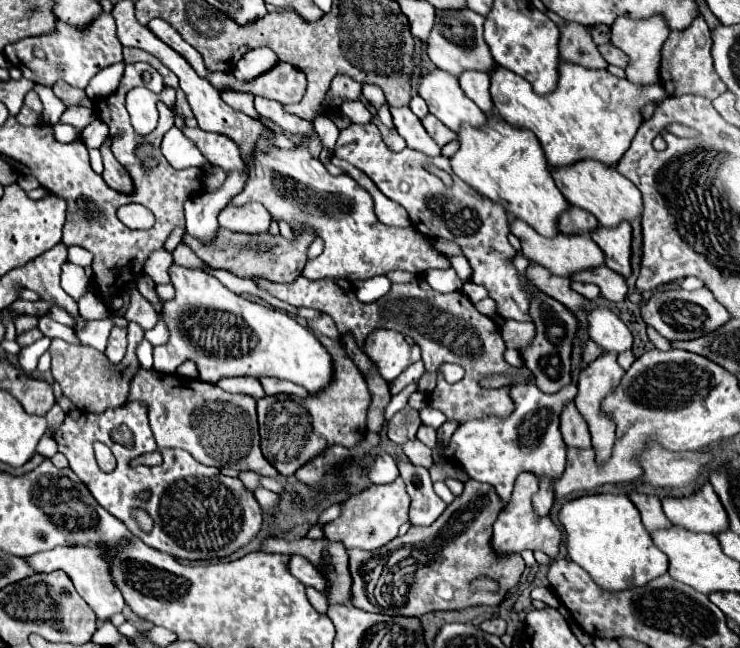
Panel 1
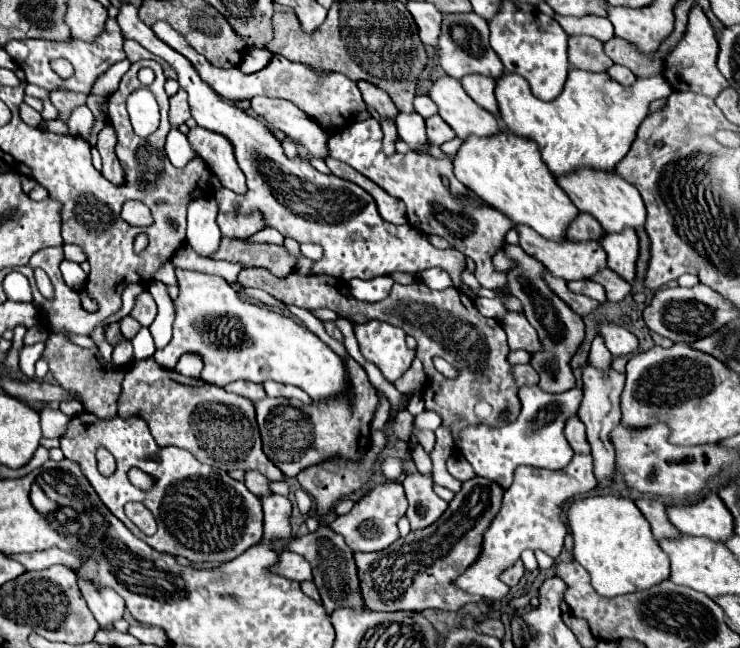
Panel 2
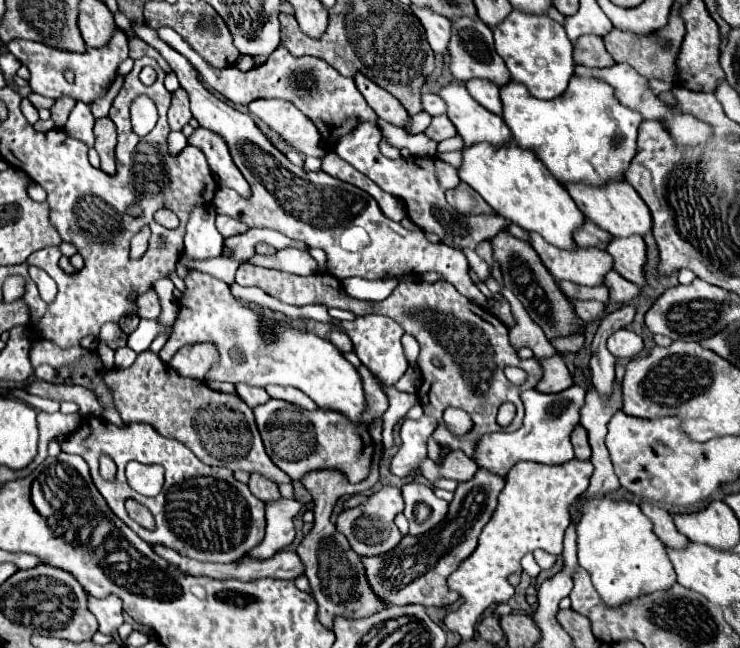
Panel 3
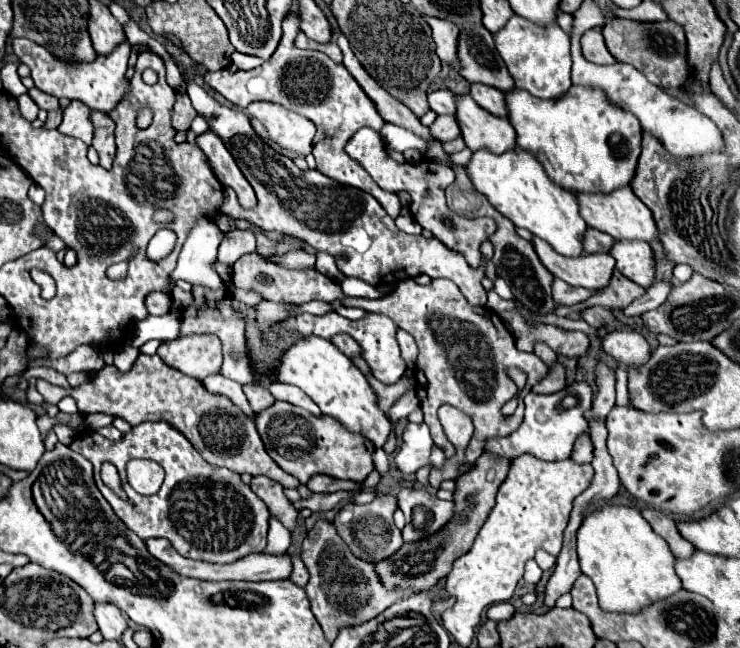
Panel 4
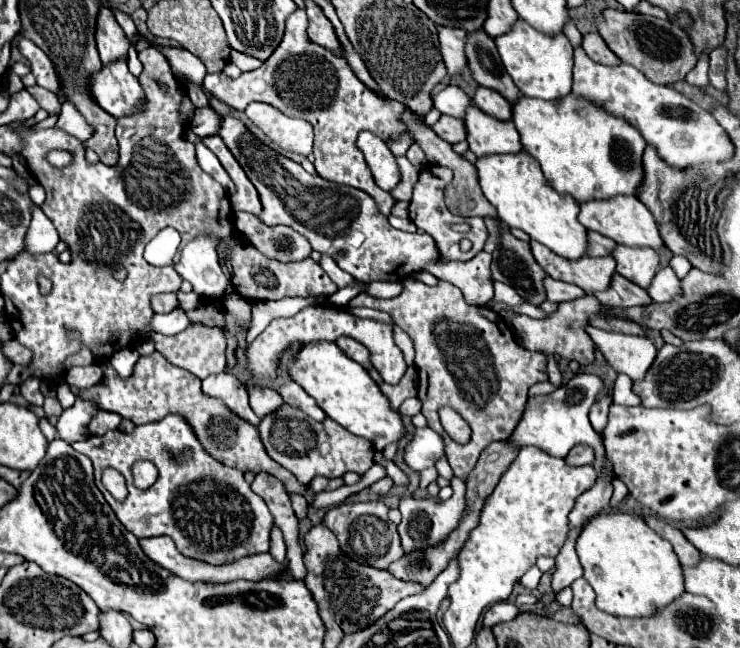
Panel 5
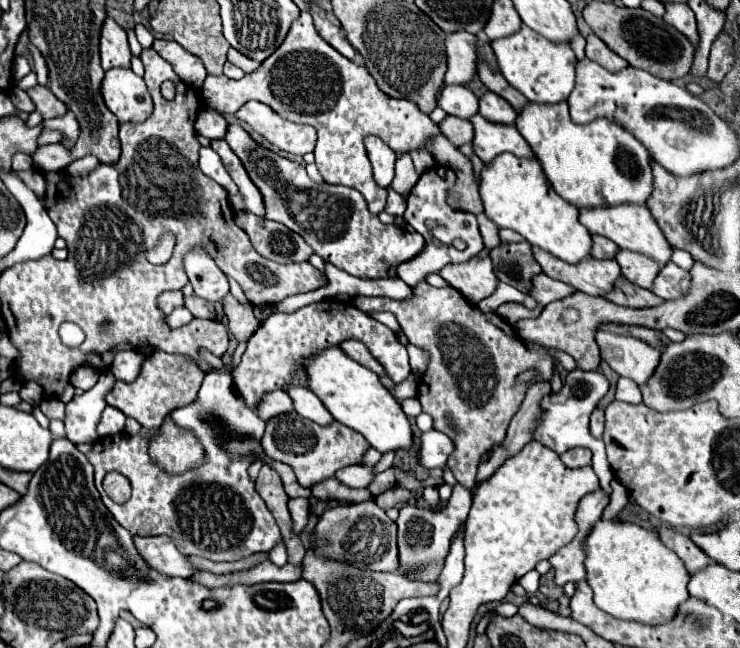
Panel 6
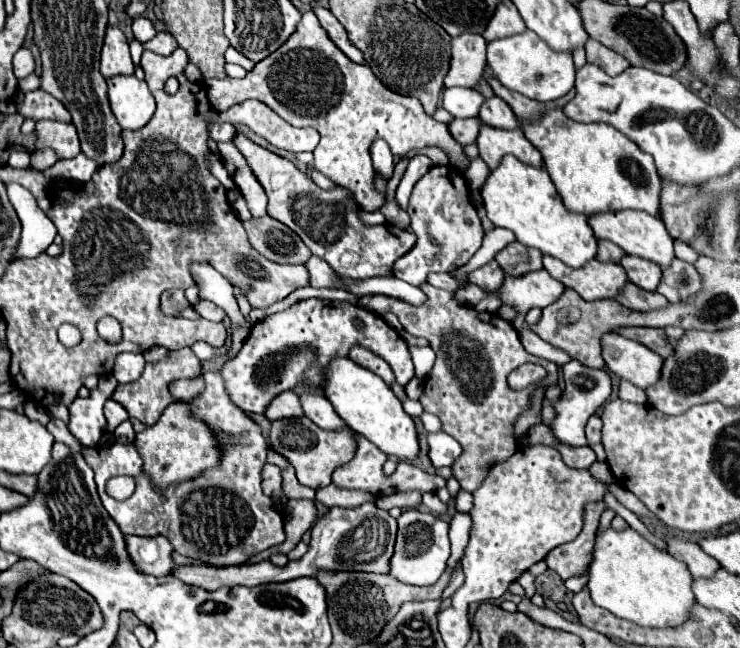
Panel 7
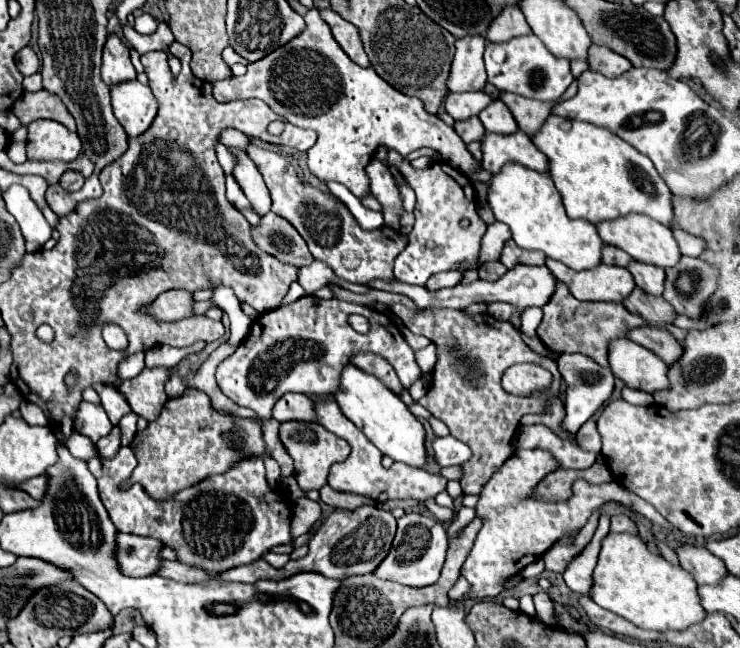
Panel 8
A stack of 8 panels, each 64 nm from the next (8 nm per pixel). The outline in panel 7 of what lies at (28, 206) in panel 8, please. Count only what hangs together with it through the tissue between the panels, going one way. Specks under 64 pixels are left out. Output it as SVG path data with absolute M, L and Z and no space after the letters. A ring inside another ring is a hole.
M12 182L6 188L8 188L8 200L22 224L22 238L14 258L34 258L52 244L56 236L56 226L38 208L34 196L24 186Z

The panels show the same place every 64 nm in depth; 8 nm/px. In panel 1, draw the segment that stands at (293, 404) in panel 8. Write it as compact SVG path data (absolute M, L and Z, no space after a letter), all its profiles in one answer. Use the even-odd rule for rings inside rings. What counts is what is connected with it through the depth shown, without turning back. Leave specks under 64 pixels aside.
M244 376L244 378L224 378L218 382L218 386L226 392L238 392L238 394L248 394L252 398L262 398L264 390L262 384L256 378Z

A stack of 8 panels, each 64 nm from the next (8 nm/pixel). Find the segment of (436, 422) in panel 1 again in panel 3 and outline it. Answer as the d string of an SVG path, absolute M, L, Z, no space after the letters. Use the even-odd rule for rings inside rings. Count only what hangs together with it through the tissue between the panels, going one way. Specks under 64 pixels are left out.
M422 416L420 420L408 418L404 420L400 429L402 448L390 462L392 474L404 478L404 476L410 476L420 466L420 462L428 454L426 442L434 432L434 428L436 428L436 420L428 416Z

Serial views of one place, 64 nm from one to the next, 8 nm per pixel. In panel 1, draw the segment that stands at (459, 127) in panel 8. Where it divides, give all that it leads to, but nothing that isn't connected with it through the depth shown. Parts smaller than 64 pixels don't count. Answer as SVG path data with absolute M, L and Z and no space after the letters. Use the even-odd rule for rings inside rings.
M428 114L426 118L422 118L422 126L426 128L426 132L434 138L434 142L436 142L438 146L444 146L444 144L448 144L450 140L456 140L456 138L458 138L456 132L452 132L452 130L446 128L444 124L440 124L440 120L436 120L436 116L432 116L432 114Z

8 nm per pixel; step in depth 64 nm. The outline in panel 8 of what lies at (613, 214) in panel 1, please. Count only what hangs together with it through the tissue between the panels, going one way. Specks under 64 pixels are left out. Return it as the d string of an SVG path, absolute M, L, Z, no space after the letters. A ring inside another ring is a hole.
M630 214L630 216L622 216L618 220L606 220L604 224L596 224L600 238L606 244L612 244L624 252L628 252L634 260L644 262L644 264L652 264L652 266L660 266L660 268L672 268L680 262L680 248L676 238L672 236L670 228L664 228L660 222L650 220L648 216L642 214Z

